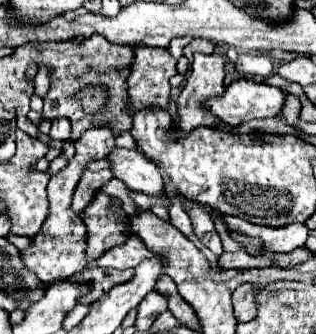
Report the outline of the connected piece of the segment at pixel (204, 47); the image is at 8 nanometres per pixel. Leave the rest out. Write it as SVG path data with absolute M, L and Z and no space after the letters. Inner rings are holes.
M194 38L194 40L184 48L184 56L190 60L190 58L194 56L194 52L208 52L208 54L210 54L210 50L214 50L214 48L216 48L214 42L202 40L202 38Z

